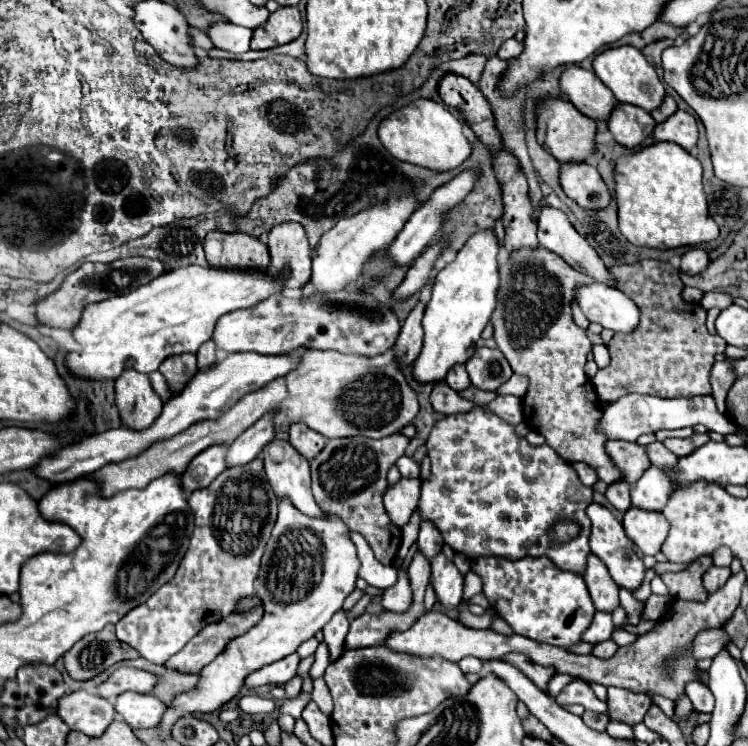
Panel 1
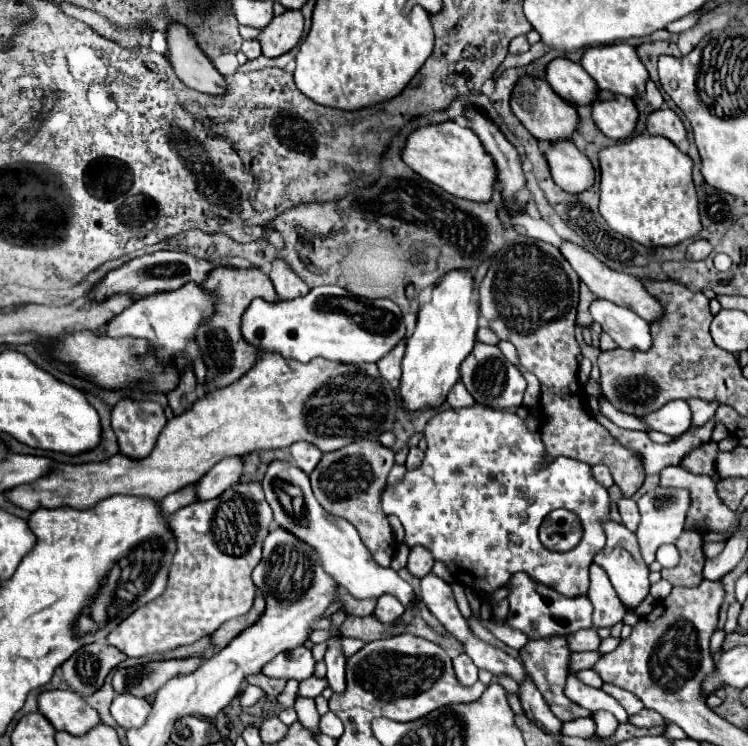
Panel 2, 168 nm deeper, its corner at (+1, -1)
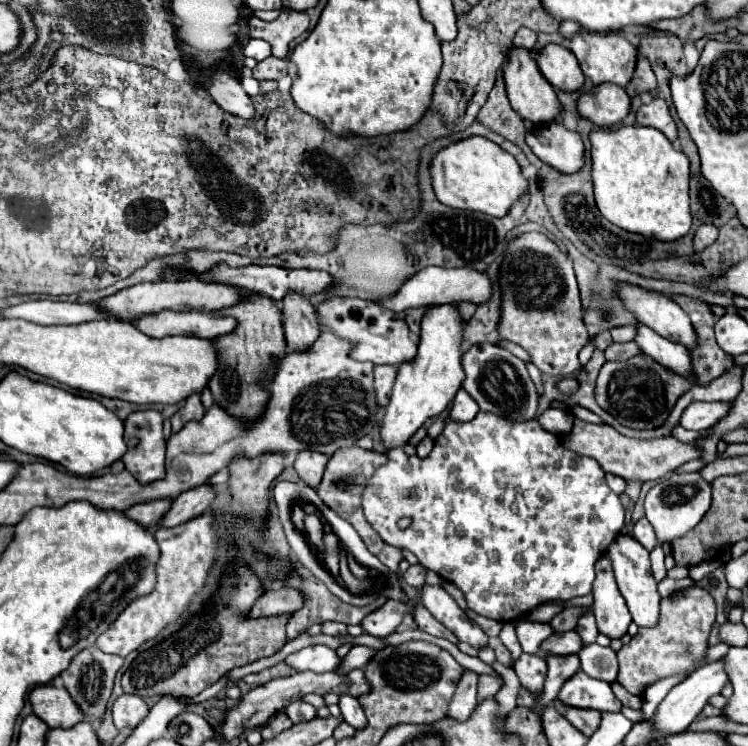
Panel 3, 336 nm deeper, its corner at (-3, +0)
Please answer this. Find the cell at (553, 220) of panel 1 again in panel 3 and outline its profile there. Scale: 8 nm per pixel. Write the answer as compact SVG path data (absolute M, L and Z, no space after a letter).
M619 283L619 293L625 307L631 309L643 325L673 343L685 345L687 349L697 347L697 333L685 311L675 301L661 293L645 291L627 283Z

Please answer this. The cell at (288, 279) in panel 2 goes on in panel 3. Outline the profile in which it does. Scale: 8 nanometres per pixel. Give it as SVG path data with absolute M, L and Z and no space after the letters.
M289 293L283 299L283 327L289 351L307 351L321 335L313 305L299 293Z

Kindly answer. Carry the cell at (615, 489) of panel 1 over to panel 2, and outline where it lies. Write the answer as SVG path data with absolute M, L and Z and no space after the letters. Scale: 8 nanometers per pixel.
M621 498L621 500L617 502L617 508L619 508L619 514L621 514L621 518L623 518L623 524L625 524L631 532L635 532L637 524L639 524L639 510L637 510L635 500L633 500L633 498Z

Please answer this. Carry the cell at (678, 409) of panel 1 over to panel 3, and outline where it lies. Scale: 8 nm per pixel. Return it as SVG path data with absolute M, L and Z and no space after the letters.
M691 403L683 415L681 415L681 425L685 429L709 429L721 419L725 419L731 413L731 403Z

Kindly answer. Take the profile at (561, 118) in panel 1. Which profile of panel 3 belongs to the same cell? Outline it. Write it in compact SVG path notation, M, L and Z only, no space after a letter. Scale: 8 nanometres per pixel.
M513 47L507 55L507 65L503 67L503 77L505 77L505 87L507 87L511 107L523 119L529 119L533 125L545 125L545 123L551 123L553 119L557 119L557 115L561 111L557 93L539 73L531 51L523 51L523 47Z

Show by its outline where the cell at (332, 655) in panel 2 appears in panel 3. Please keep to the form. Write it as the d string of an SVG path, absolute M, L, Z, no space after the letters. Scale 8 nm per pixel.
M341 695L341 701L339 701L339 709L345 717L345 721L355 727L355 729L363 729L367 727L367 719L365 719L365 713L359 705L359 701L355 697L349 697L349 695Z

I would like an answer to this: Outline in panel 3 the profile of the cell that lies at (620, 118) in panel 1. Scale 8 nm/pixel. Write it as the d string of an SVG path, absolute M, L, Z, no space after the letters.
M613 83L595 85L593 89L581 93L577 111L581 117L599 127L613 127L629 113L629 95L623 87L615 87Z

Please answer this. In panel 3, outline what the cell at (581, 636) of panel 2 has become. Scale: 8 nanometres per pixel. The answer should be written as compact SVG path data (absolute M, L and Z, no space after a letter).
M569 631L563 635L553 633L539 647L541 655L571 655L571 653L579 653L581 649L583 649L583 643L575 631Z

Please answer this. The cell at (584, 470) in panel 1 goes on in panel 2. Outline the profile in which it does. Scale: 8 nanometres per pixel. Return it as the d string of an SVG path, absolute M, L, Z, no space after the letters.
M603 464L591 466L591 474L593 474L593 478L595 478L601 486L605 486L605 488L609 488L609 486L613 484L613 478L611 478L611 474L609 474L609 468L603 466Z

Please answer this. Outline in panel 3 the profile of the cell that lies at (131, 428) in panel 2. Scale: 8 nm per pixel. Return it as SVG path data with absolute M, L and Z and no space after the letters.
M137 411L125 419L125 433L139 439L139 445L123 455L125 469L139 481L151 483L165 475L163 417L157 411Z

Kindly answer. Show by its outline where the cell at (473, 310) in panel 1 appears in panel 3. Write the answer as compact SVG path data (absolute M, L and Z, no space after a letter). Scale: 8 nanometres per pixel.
M429 307L421 325L419 351L413 363L399 365L397 379L391 391L389 405L385 407L385 417L381 421L381 441L391 451L407 445L413 433L429 419L445 411L459 391L465 373L461 367L461 339L465 323L461 321L457 307Z

